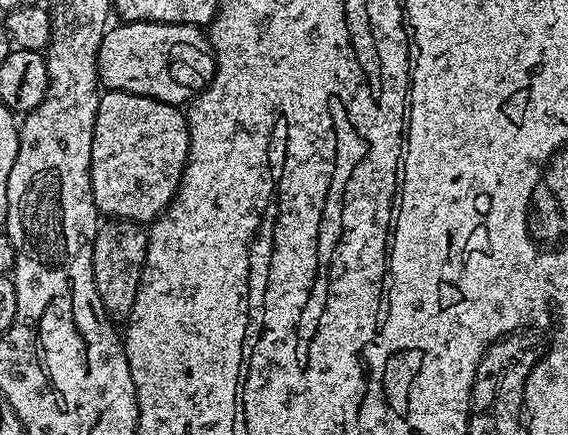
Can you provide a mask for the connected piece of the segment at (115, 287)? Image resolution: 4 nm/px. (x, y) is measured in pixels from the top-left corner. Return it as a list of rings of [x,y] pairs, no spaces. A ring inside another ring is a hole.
[[[109,218],[97,226],[92,246],[94,285],[98,289],[98,297],[102,297],[102,305],[109,319],[127,320],[130,309],[134,309],[134,297],[138,297],[147,248],[148,232],[141,224],[128,219]]]

